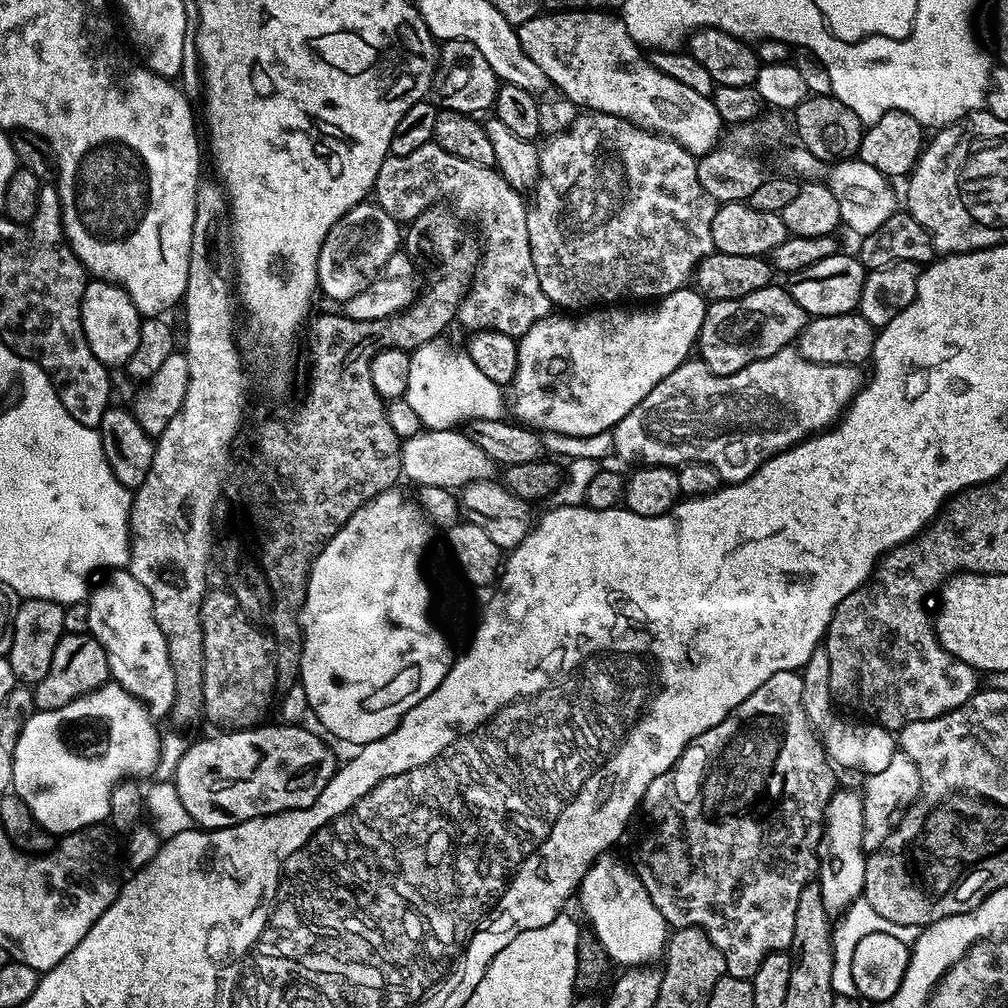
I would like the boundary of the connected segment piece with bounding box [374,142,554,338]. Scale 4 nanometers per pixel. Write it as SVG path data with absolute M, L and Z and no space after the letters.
M434 142L418 146L411 154L401 156L388 155L382 162L382 170L378 170L374 189L375 203L379 204L386 214L390 214L398 222L410 222L418 214L433 207L442 196L453 196L464 208L472 208L484 231L480 267L470 281L468 293L460 302L458 309L459 323L464 323L468 330L489 328L502 334L519 338L524 332L544 316L553 311L554 305L546 298L546 290L542 290L542 282L538 282L538 270L534 270L534 258L530 254L530 230L526 230L526 218L529 205L524 204L525 197L506 182L495 167L478 166L474 162L466 162L462 158L454 158L442 146Z

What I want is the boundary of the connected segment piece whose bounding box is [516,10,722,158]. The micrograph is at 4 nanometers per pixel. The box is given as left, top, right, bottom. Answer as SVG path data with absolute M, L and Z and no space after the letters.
M608 10L545 12L522 22L516 28L516 32L522 50L546 74L551 87L561 97L581 109L589 112L605 112L637 124L648 132L655 132L657 136L668 136L697 158L705 156L721 143L722 121L711 99L700 96L698 90L690 90L690 86L682 86L682 82L678 82L673 76L662 74L652 67L651 59L646 55L645 49L636 44L634 38L630 38L619 15Z

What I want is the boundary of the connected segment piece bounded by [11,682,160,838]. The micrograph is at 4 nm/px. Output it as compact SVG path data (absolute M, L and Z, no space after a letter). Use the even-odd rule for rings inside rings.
M115 682L74 698L74 702L58 710L33 711L24 721L14 746L11 791L20 796L26 806L30 806L30 814L34 814L40 827L51 832L53 837L59 838L83 828L103 825L110 814L113 790L123 780L148 776L159 766L160 732L155 723L157 721L148 704ZM76 714L96 714L110 718L110 764L86 762L66 752L66 728L62 728L60 738L58 724L62 718L72 718Z

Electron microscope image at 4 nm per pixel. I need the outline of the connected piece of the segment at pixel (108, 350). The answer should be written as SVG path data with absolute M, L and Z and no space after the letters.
M89 279L80 303L80 317L86 342L94 358L101 360L105 366L127 365L130 354L134 354L138 346L142 317L134 302L128 297L126 289L121 288L119 284L111 284L108 280Z

